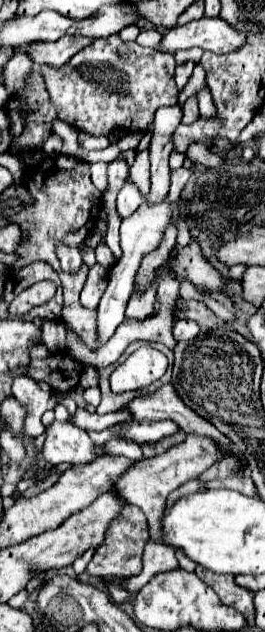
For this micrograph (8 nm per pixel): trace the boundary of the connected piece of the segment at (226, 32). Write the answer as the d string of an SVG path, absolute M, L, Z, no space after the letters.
M202 17L186 25L172 27L158 47L160 51L176 53L178 49L202 47L206 51L226 55L246 45L246 33L234 29L220 17Z

